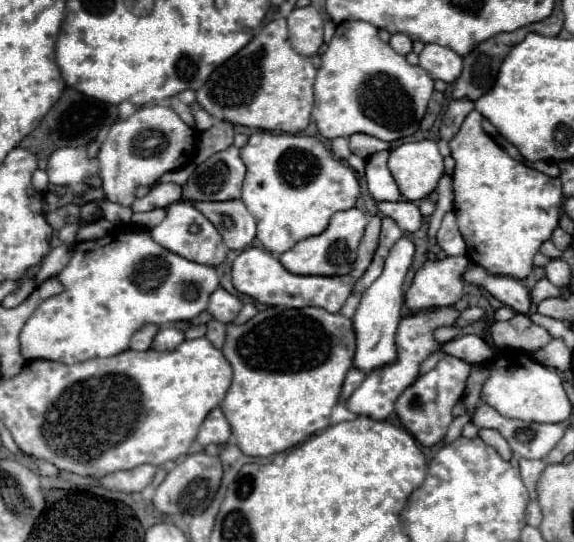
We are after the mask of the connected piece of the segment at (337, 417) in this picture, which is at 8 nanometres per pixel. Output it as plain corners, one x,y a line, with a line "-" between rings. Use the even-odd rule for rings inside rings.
339,393
339,401
337,405
331,409
331,419
329,419
329,427
337,425
337,423
345,423
345,421
353,421
355,417
361,417
361,415
351,414
347,409
347,401
341,401

